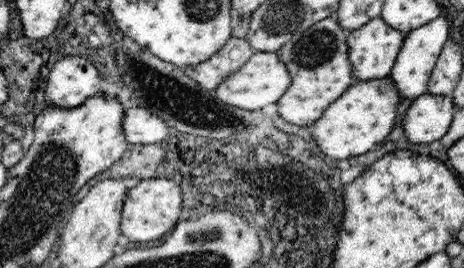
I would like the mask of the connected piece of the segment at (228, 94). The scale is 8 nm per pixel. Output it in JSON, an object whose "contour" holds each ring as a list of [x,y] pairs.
{"contour":[[[255,52],[253,57],[249,59],[248,63],[245,63],[243,67],[239,68],[239,71],[232,73],[219,87],[215,90],[217,98],[229,105],[235,105],[235,107],[241,107],[241,109],[247,109],[247,111],[253,111],[253,109],[263,109],[265,105],[267,107],[275,107],[279,101],[284,97],[283,93],[291,87],[292,77],[289,73],[287,65],[283,63],[277,53]]]}

